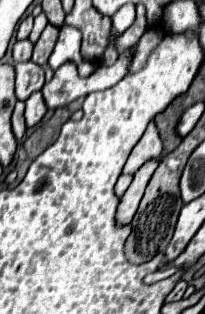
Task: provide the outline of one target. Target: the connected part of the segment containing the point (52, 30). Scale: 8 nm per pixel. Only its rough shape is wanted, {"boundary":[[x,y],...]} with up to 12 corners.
{"boundary":[[51,23],[33,49],[33,61],[47,65],[57,43],[59,27]]}

